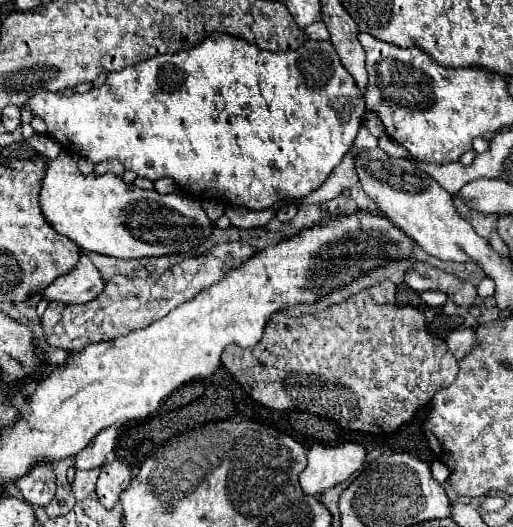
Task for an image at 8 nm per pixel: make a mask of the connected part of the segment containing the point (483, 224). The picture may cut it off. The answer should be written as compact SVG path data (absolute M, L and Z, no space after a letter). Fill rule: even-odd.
M461 200L455 202L455 208L457 208L457 212L475 228L475 232L477 232L479 236L483 236L485 240L489 240L491 230L495 230L495 226L497 226L497 216L483 216L483 214L477 214L477 212L469 212L469 210L461 204Z

